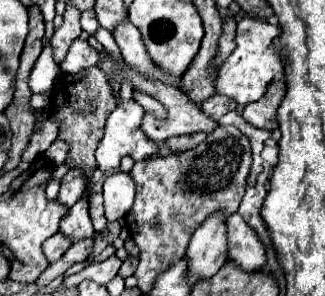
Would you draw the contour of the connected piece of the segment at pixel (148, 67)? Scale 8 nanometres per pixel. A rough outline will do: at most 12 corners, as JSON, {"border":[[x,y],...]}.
{"border":[[125,20],[113,38],[139,74],[179,86],[147,56],[139,30]]}

